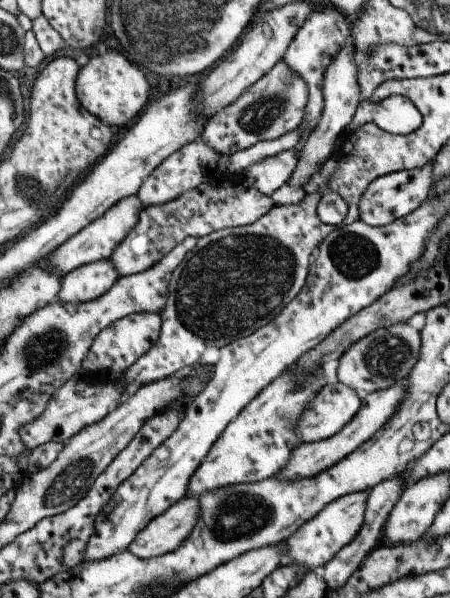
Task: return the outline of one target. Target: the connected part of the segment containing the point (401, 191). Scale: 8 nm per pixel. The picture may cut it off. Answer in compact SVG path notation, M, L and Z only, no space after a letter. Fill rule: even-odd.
M431 161L419 169L400 170L377 177L365 187L365 191L359 197L358 220L370 227L388 225L419 207L428 197L431 188Z

